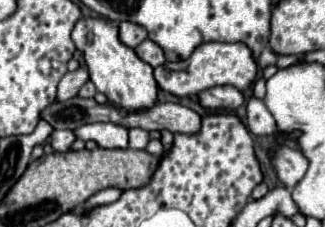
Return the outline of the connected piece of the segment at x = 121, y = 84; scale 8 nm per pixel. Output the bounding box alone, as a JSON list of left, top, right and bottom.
[72,18,158,112]

